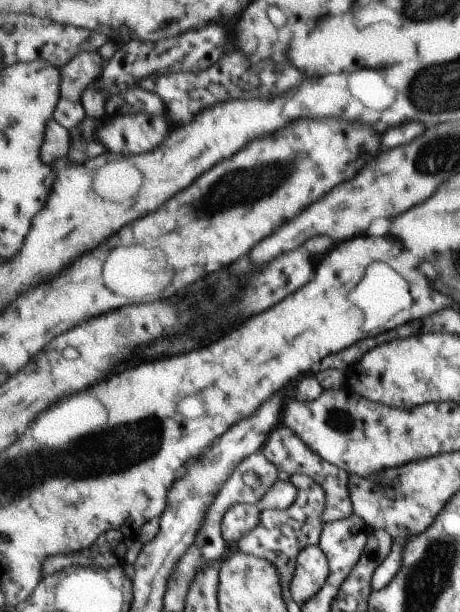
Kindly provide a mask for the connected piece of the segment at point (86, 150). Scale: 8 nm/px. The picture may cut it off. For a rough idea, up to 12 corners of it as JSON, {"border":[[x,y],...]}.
{"border":[[86,116],[68,129],[68,162],[82,165],[110,153],[97,138],[104,121]]}

